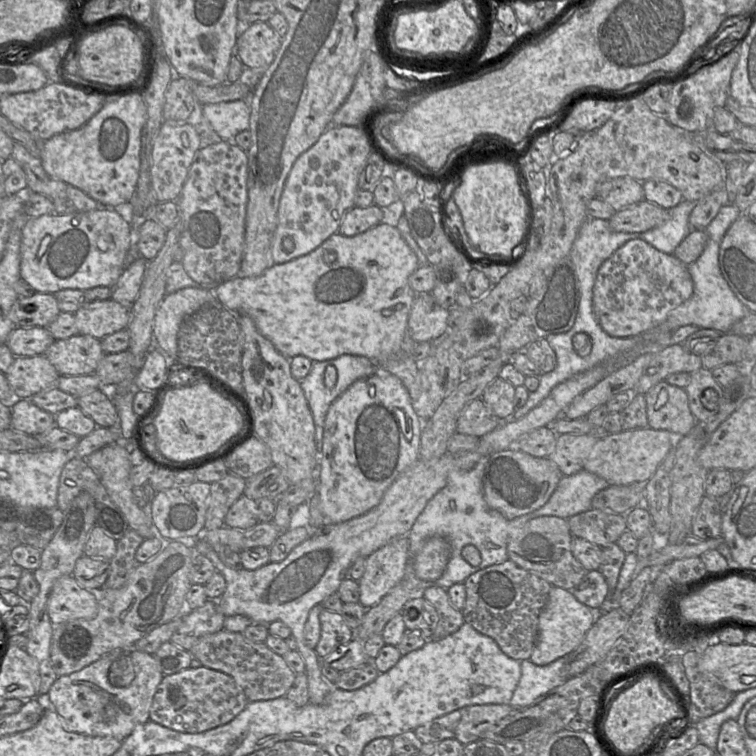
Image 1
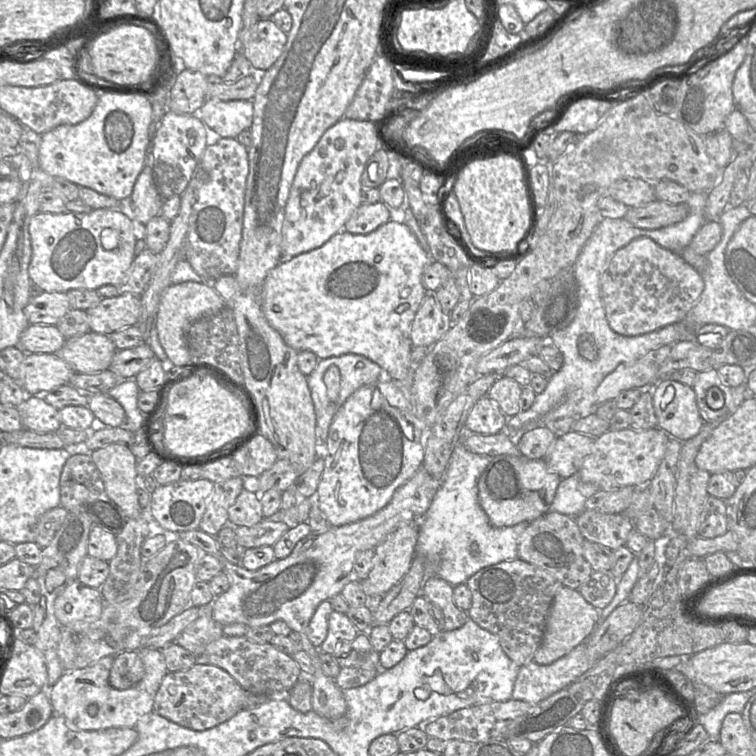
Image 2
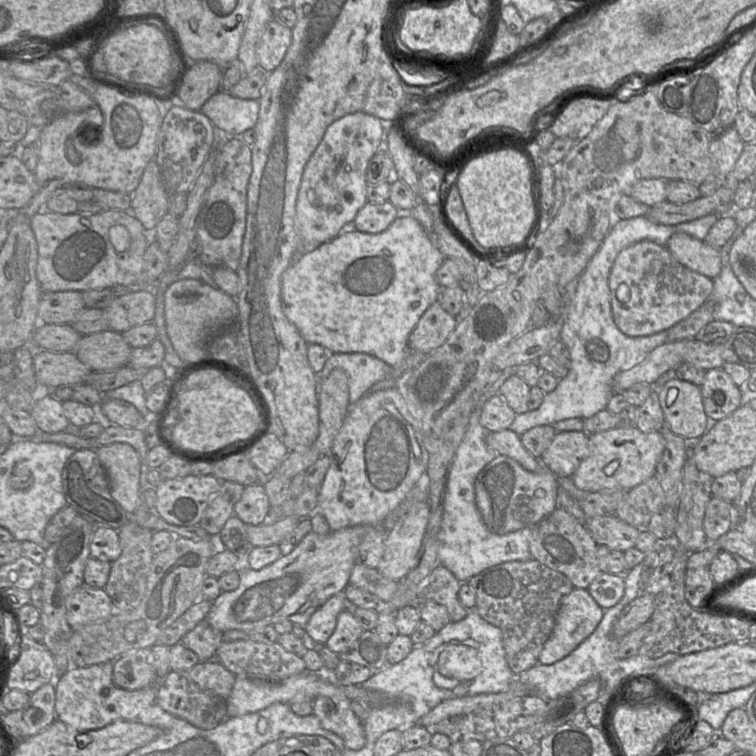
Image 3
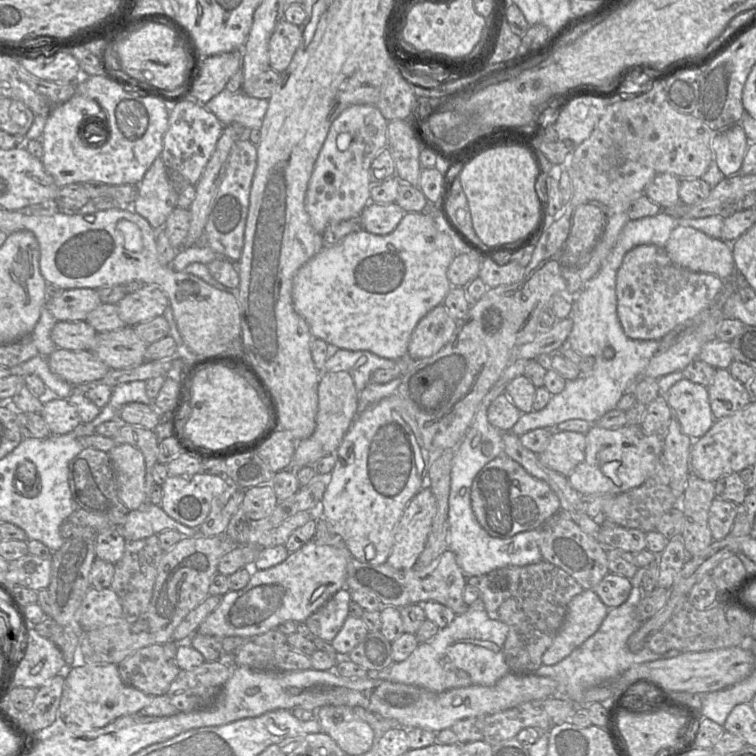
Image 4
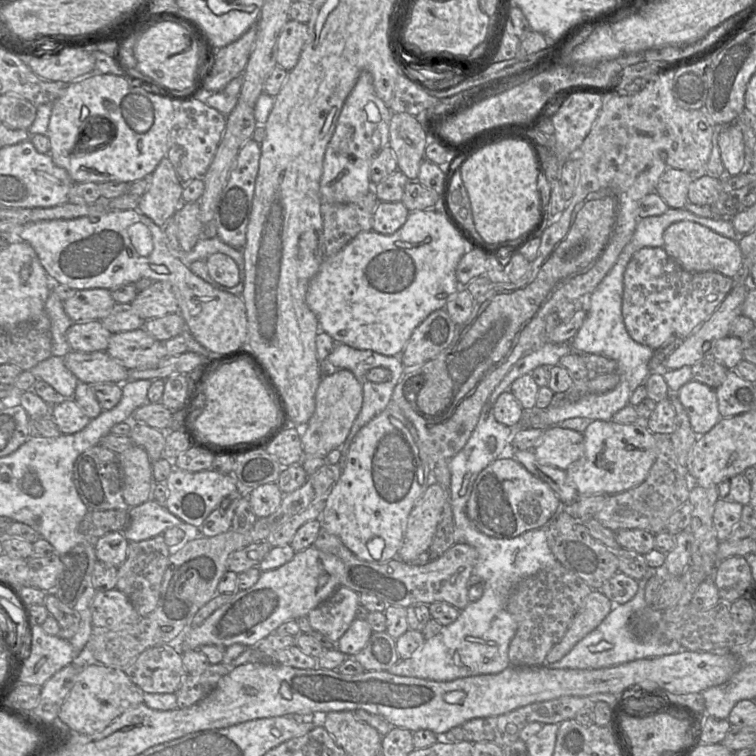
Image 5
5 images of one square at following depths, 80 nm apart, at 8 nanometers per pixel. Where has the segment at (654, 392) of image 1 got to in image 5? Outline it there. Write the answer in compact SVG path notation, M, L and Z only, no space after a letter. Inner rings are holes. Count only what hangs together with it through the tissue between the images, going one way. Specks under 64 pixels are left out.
M691 380L678 390L677 395L697 436L710 431L722 419L716 391L713 388Z

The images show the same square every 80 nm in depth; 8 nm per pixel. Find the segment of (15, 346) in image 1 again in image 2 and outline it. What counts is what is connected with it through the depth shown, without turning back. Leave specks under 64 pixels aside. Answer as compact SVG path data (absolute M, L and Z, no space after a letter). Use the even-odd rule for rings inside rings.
M30 324L21 334L18 345L27 354L54 354L64 345L66 338L55 325Z

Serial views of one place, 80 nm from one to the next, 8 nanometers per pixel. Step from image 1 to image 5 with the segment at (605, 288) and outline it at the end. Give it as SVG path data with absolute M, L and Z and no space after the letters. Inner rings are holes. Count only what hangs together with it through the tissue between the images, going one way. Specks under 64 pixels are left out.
M645 247L630 259L623 277L622 315L629 336L653 350L672 341L682 341L700 327L734 287L733 278L715 271L690 273L683 270L662 248Z

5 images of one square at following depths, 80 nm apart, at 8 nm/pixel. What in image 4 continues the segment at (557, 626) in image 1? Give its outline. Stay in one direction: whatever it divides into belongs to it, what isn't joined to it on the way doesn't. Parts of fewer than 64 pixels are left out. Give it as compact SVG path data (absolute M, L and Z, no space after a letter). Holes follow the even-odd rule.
M583 590L567 606L562 627L542 656L544 665L555 665L596 633L609 608L593 590Z

